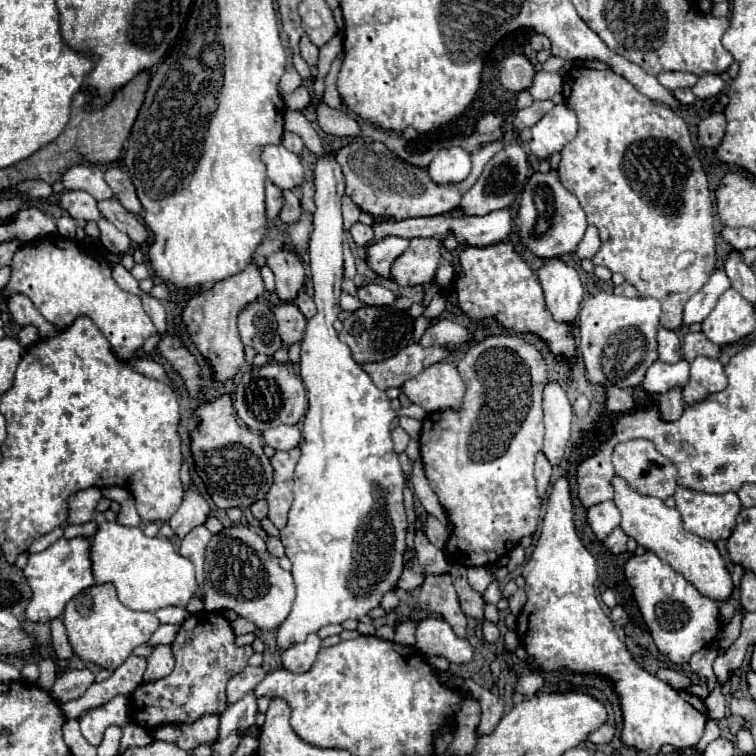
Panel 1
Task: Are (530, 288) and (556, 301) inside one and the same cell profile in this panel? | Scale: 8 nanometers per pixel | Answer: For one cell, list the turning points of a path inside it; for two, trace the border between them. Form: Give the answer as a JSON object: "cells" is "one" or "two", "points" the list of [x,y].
{"cells":"two","points":[[537,271],[538,280],[541,282],[544,291],[547,309],[549,309],[550,314],[555,318],[555,321],[565,323],[576,323]]}

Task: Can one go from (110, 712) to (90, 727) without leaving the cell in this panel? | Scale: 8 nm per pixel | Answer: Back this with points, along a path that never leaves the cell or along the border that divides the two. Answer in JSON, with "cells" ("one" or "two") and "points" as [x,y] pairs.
{"cells":"one","points":[[101,718]]}

